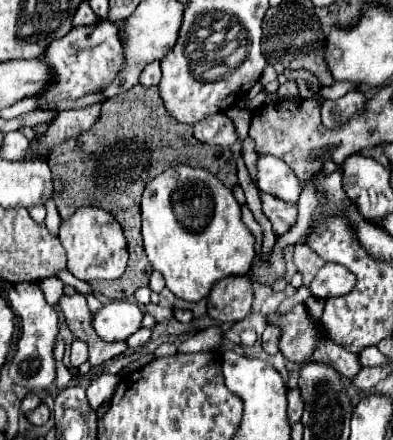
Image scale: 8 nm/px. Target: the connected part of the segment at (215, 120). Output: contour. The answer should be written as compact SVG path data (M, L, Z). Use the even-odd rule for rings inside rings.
M210 114L210 118L194 124L194 138L210 146L232 146L236 142L236 130L226 114Z

